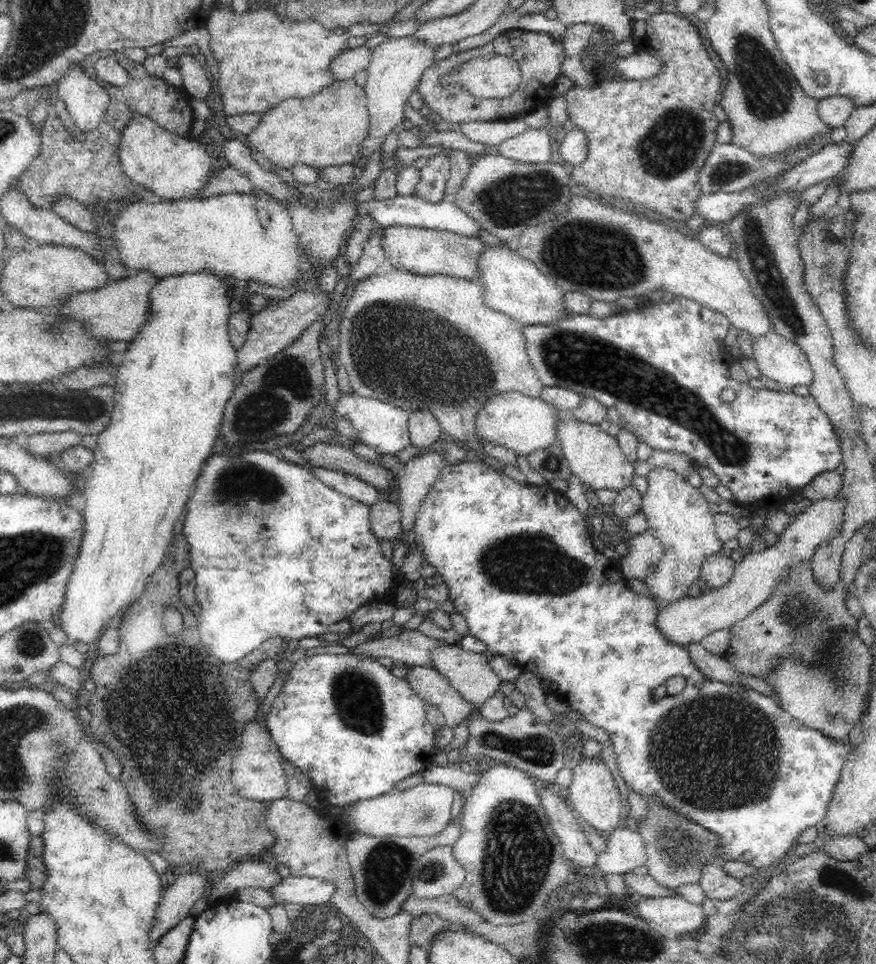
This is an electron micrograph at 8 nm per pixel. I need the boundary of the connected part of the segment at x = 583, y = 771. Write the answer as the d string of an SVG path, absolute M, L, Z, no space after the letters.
M591 758L580 760L580 764L573 769L572 781L566 790L571 808L581 822L606 835L618 828L618 822L621 820L622 798L618 785L614 783L610 771L602 760L591 760Z

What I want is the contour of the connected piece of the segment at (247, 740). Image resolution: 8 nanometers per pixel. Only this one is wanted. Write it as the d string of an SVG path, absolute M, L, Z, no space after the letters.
M258 720L249 722L244 728L242 744L234 757L231 781L240 796L249 800L270 802L287 796L287 778L283 771L281 757L272 752L271 741L266 736L265 728Z

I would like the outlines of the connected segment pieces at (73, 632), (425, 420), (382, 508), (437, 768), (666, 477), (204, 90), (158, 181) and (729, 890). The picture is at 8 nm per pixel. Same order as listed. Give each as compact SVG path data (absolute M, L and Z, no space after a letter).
M207 270L200 274L178 274L170 278L161 278L150 292L150 318L142 326L142 332L129 342L122 364L116 367L115 379L112 382L116 389L116 406L114 406L112 421L106 430L96 436L97 449L94 451L94 458L91 462L92 476L90 476L90 482L85 486L86 506L81 512L83 533L79 540L78 556L74 562L74 570L66 581L63 601L56 614L60 619L59 628L64 632L66 638L64 646L68 648L74 647L74 644L87 644L94 648L100 640L102 630L106 630L106 626L118 614L124 614L126 610L134 607L141 600L148 580L157 572L167 556L172 539L172 529L185 509L196 477L200 474L204 462L211 456L216 440L220 438L226 402L231 399L239 380L235 374L236 352L233 351L228 336L228 319L231 316L230 300L228 300L230 296L226 295L226 287L222 281L222 278L212 276L211 272Z
M410 412L407 418L410 448L422 451L438 442L441 431L436 418L431 414Z
M379 498L369 508L369 527L377 542L393 540L401 534L399 511L396 504L384 498Z
M431 764L424 772L421 772L423 782L449 786L454 792L462 792L466 798L474 784L468 776L468 768L447 764L445 766Z
M668 469L653 471L648 477L649 489L642 500L641 509L647 516L649 530L663 548L655 573L644 581L660 602L684 600L688 590L701 579L707 559L718 557L723 552L723 542L716 534L714 514L710 503L700 490L694 489L685 480Z
M187 55L176 57L176 66L182 76L183 86L181 92L186 92L190 97L205 100L211 93L210 81L202 65L192 62Z
M141 115L134 116L122 130L118 157L133 184L152 192L161 201L194 199L206 188L212 173L212 160L199 143L164 130L152 118Z
M710 863L704 865L700 885L705 899L728 901L740 893L745 883L725 873L720 864Z

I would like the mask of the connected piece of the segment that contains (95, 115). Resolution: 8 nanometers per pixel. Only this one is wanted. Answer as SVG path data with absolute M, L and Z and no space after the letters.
M76 61L67 66L66 74L55 84L55 92L57 97L65 102L72 120L81 131L93 131L100 124L112 101L107 89L100 85L99 81L88 76L82 69L81 63Z

